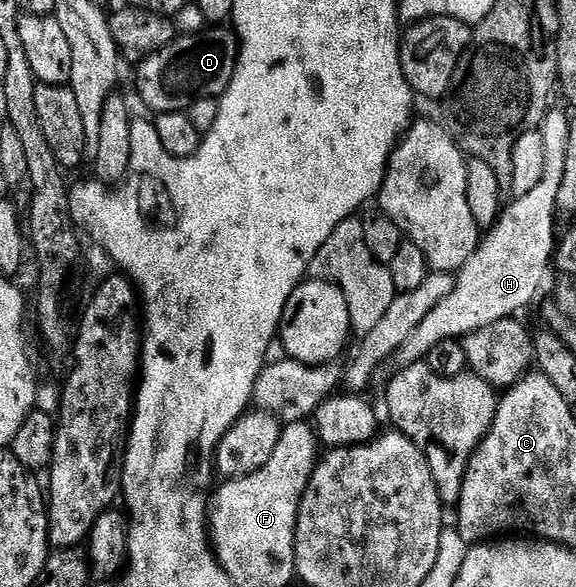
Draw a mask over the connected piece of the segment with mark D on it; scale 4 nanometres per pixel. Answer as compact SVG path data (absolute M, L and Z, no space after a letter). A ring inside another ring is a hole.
M214 25L210 31L202 31L199 35L179 34L164 49L152 53L147 59L137 64L138 95L151 107L151 112L186 111L201 99L218 99L228 89L232 77L236 73L240 40L233 30L226 25Z

